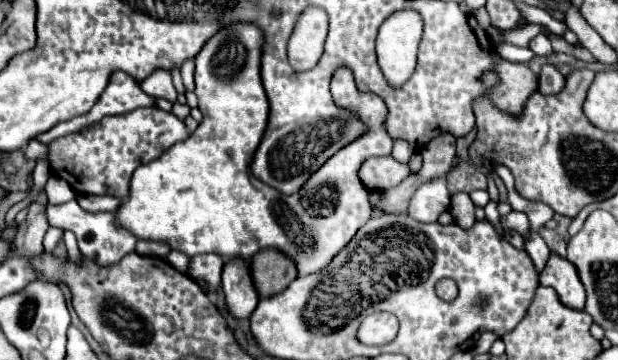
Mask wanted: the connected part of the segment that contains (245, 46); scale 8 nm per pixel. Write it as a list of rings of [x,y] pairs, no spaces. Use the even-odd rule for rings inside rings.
[[[243,22],[221,30],[203,46],[201,54],[197,54],[195,58],[195,94],[199,98],[203,122],[189,136],[189,140],[171,146],[157,160],[135,170],[131,178],[129,198],[117,210],[117,218],[121,218],[121,222],[125,222],[125,226],[129,226],[129,230],[133,230],[139,240],[161,240],[171,244],[173,250],[181,250],[189,256],[215,252],[225,260],[249,260],[253,254],[257,254],[257,250],[277,246],[277,250],[285,250],[285,254],[289,254],[289,258],[297,262],[299,276],[305,276],[327,266],[329,260],[371,218],[373,208],[369,206],[369,190],[365,188],[395,188],[397,182],[403,182],[409,176],[409,166],[389,156],[393,150],[393,140],[383,128],[385,104],[375,94],[361,94],[355,86],[353,74],[349,72],[349,68],[343,66],[337,68],[337,72],[333,74],[331,94],[341,108],[355,110],[359,118],[369,126],[369,130],[349,146],[341,148],[333,158],[329,158],[319,168],[317,176],[309,176],[309,182],[301,188],[301,192],[285,196],[257,180],[251,174],[249,166],[269,118],[269,102],[259,74],[261,40],[261,30]]]

